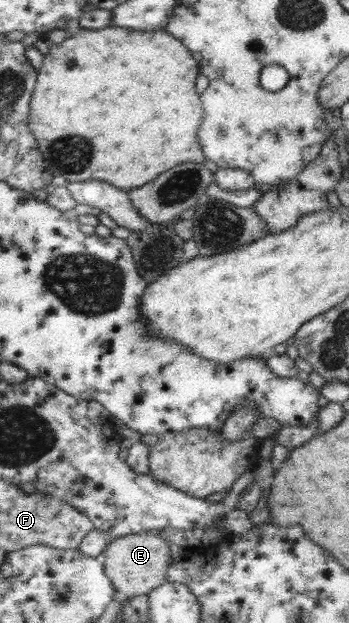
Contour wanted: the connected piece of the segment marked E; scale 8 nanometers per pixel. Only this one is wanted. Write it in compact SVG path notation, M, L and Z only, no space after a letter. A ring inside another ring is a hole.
M145 532L111 540L103 552L102 561L107 576L113 581L117 592L131 598L141 594L148 595L168 582L168 570L174 549L162 534Z

